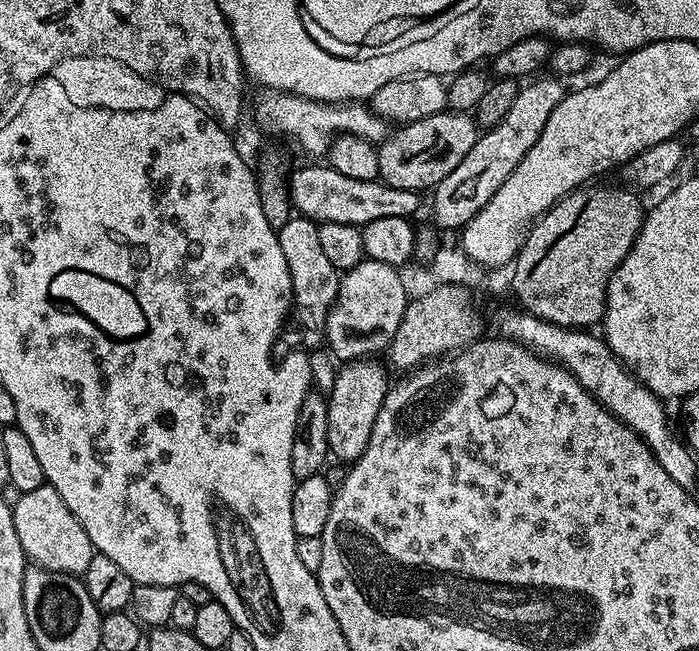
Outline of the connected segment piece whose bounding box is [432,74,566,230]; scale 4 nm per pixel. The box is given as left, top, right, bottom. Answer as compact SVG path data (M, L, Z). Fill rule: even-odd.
M547 75L525 83L518 98L514 98L514 106L510 106L506 118L502 118L498 126L481 131L474 146L470 146L470 154L466 154L466 158L462 158L462 162L458 162L458 166L454 166L454 170L450 170L450 174L446 174L446 178L442 178L442 182L436 185L436 197L432 204L436 207L436 220L442 227L463 229L470 218L474 218L474 214L478 214L482 206L494 198L494 194L498 194L498 186L502 186L502 182L514 174L526 150L538 142L542 126L546 126L550 114L554 114L554 106L558 106L566 94L565 81L555 75Z

